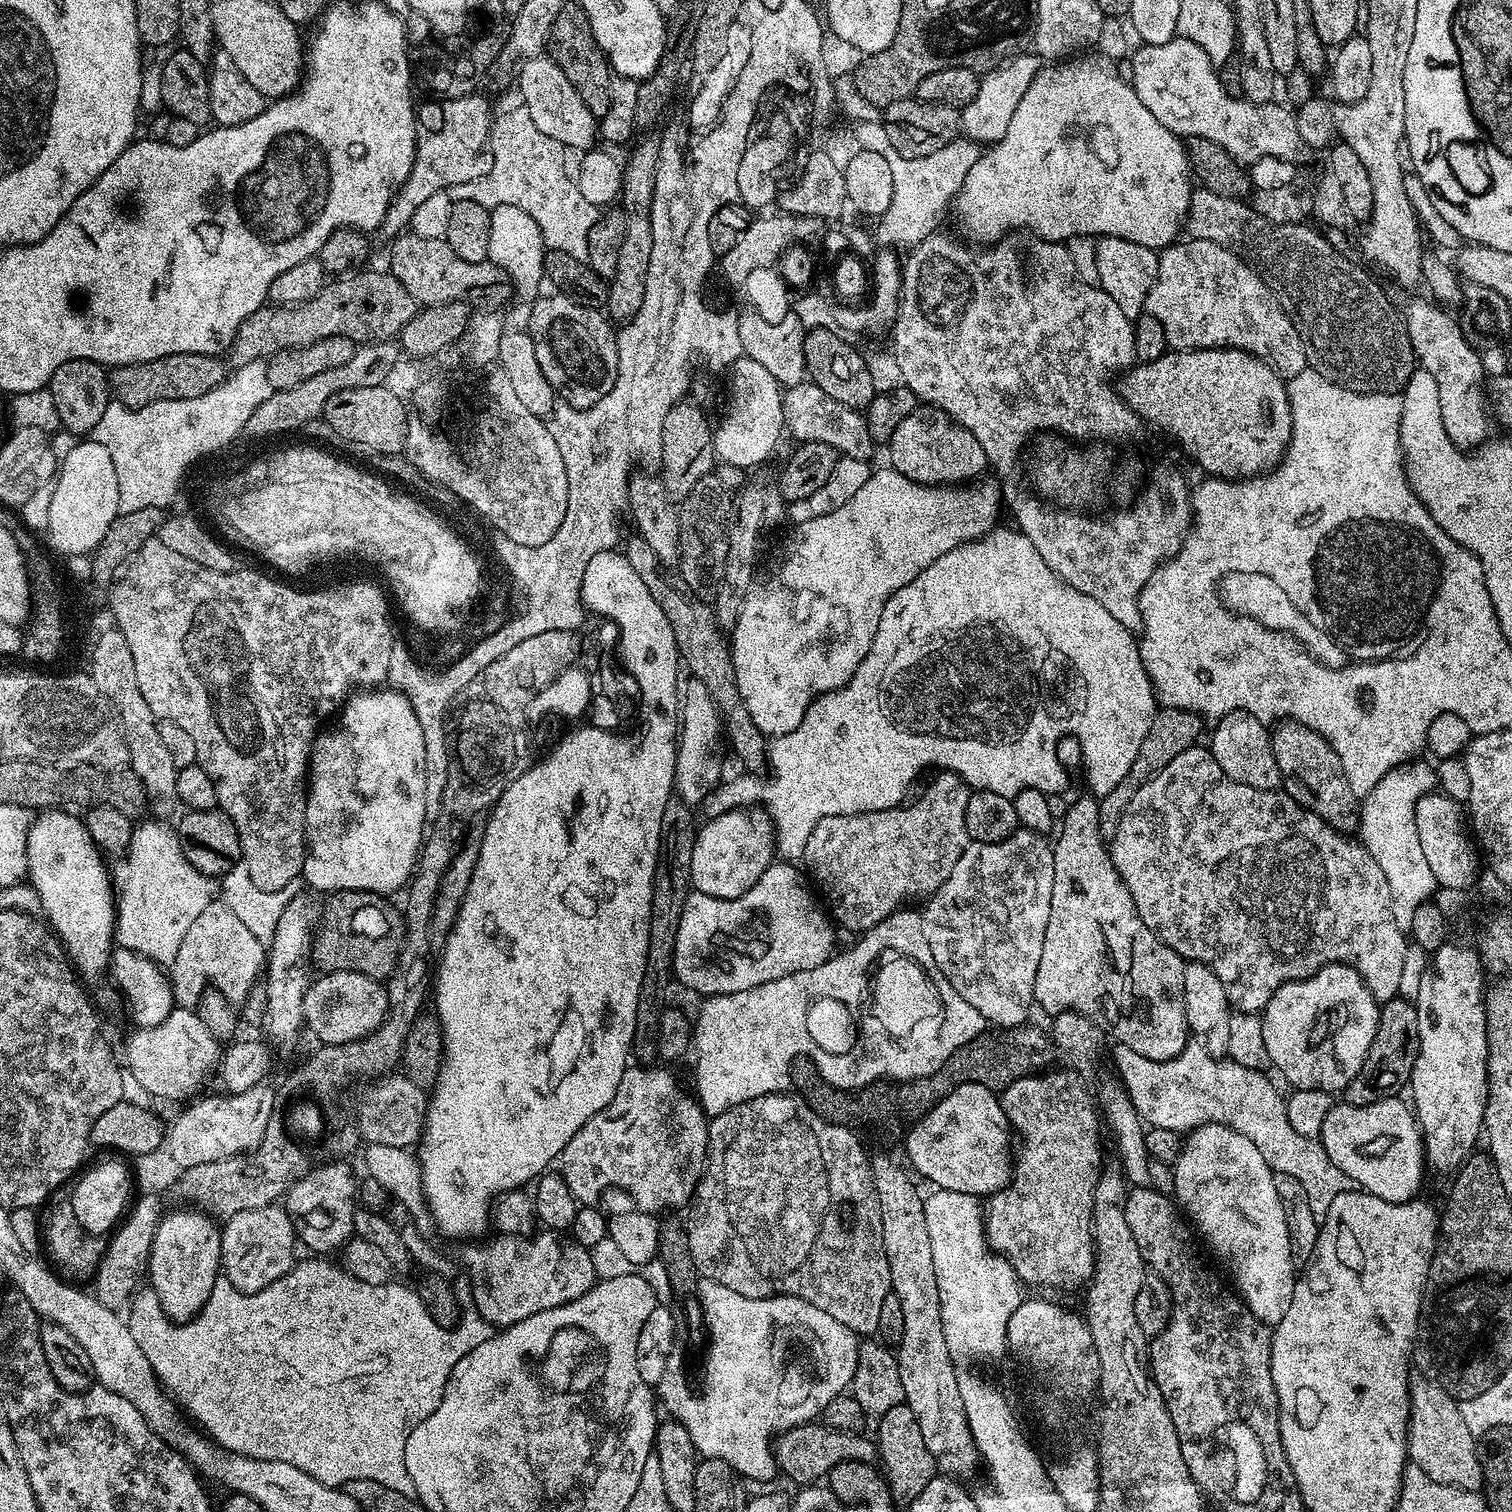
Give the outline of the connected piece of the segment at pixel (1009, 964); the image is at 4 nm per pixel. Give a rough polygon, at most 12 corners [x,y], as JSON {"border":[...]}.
{"border":[[969,842],[922,908],[931,963],[978,1014],[1034,1008],[1054,854]]}

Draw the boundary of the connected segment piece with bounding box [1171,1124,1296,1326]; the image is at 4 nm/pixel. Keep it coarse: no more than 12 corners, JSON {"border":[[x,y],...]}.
{"border":[[1221,1124],[1187,1133],[1175,1203],[1254,1318],[1282,1322],[1294,1257],[1273,1171]]}

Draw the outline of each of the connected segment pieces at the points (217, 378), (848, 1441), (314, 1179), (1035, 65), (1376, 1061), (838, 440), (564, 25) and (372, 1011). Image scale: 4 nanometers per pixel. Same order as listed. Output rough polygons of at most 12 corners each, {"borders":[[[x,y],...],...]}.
{"borders":[[[181,350],[111,369],[128,408],[225,383],[216,354]],[[823,1422],[774,1441],[776,1467],[796,1483],[823,1481],[842,1462],[872,1464],[867,1435]],[[343,1159],[313,1167],[282,1207],[312,1254],[353,1239],[358,1176]],[[1021,54],[983,73],[960,112],[963,135],[991,146],[1006,134],[1041,67]],[[1380,1004],[1378,1030],[1343,1103],[1409,1087],[1420,1053],[1416,1005]],[[817,384],[783,393],[796,442],[824,442],[845,459],[876,450],[867,417]],[[579,3],[554,18],[546,52],[597,118],[613,73]],[[325,972],[304,999],[321,1045],[350,1043],[387,1014],[379,979]]]}

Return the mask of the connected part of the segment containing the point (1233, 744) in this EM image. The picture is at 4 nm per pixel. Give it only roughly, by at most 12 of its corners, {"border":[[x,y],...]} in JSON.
{"border":[[1235,711],[1215,721],[1210,751],[1228,777],[1281,787],[1265,721]]}

